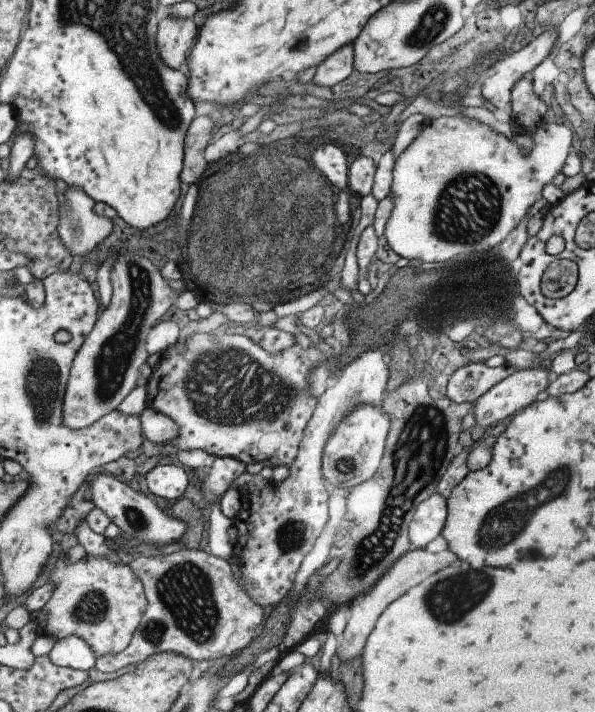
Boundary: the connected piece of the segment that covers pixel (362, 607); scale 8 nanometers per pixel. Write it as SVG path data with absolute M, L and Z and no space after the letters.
M412 549L403 554L364 594L361 604L351 606L350 618L346 628L339 639L338 655L340 662L352 660L362 654L367 638L376 626L376 621L385 608L392 604L393 600L406 594L410 588L420 584L425 578L437 573L439 570L450 566L458 560L457 556L449 549L441 553L429 553L425 549Z

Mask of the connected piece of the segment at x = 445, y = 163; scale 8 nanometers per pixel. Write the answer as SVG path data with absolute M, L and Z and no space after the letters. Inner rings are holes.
M455 115L454 117L436 117L425 122L423 129L411 144L404 149L404 152L395 159L393 168L393 183L391 186L391 194L394 199L394 208L391 216L385 226L384 236L390 245L390 248L408 260L422 260L422 262L445 262L456 258L458 254L470 254L478 251L490 250L498 246L516 227L517 224L526 217L528 210L536 200L542 197L542 188L548 183L552 183L552 179L556 174L561 172L566 157L572 151L572 131L568 127L558 125L556 123L548 125L540 125L533 132L534 147L528 156L520 153L518 145L503 134L499 134L490 125L485 125L476 119L465 117L464 115Z

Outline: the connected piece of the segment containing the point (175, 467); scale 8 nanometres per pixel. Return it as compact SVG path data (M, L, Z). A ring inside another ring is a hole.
M176 461L158 464L145 478L149 492L165 500L180 499L189 484L186 470Z

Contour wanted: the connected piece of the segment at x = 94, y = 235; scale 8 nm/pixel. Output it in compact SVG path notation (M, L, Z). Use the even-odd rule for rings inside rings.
M68 185L65 188L64 202L59 204L57 232L63 245L71 252L72 256L86 256L92 250L103 243L112 234L111 218L100 216L94 212L97 203L85 193L81 186Z

